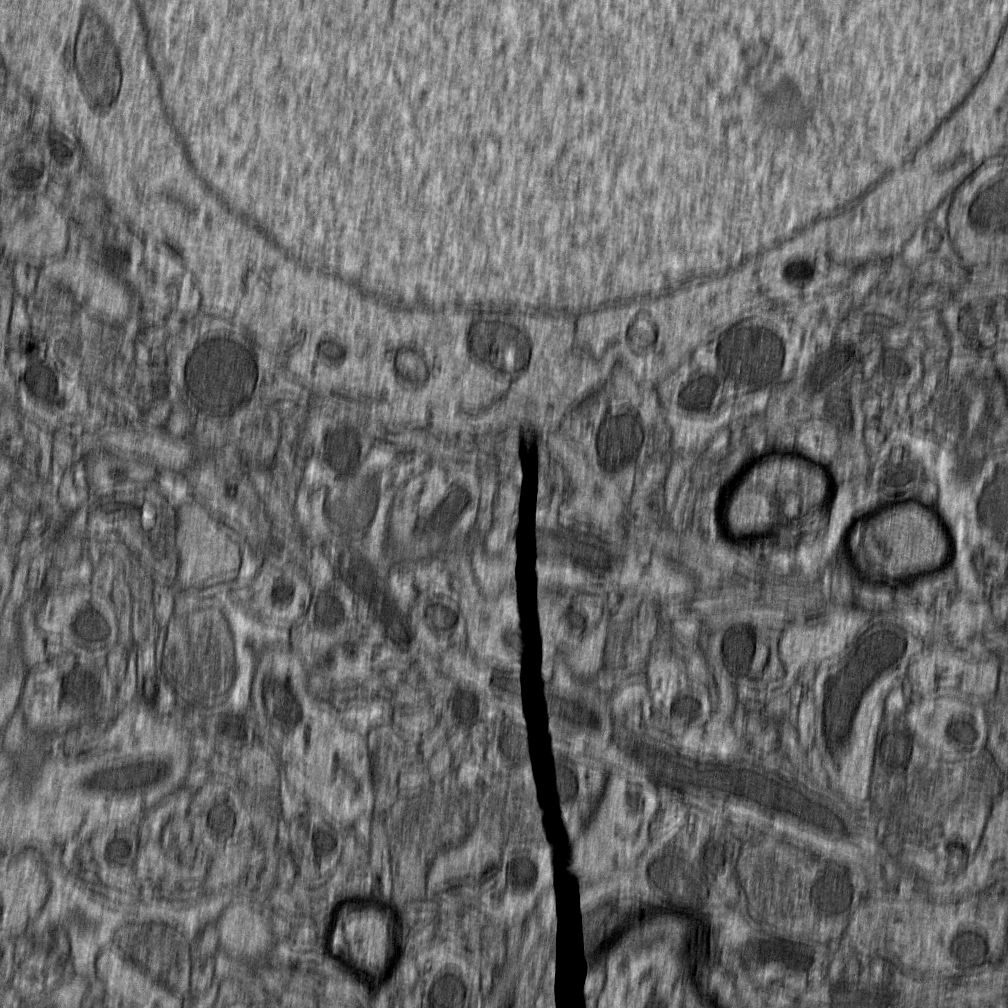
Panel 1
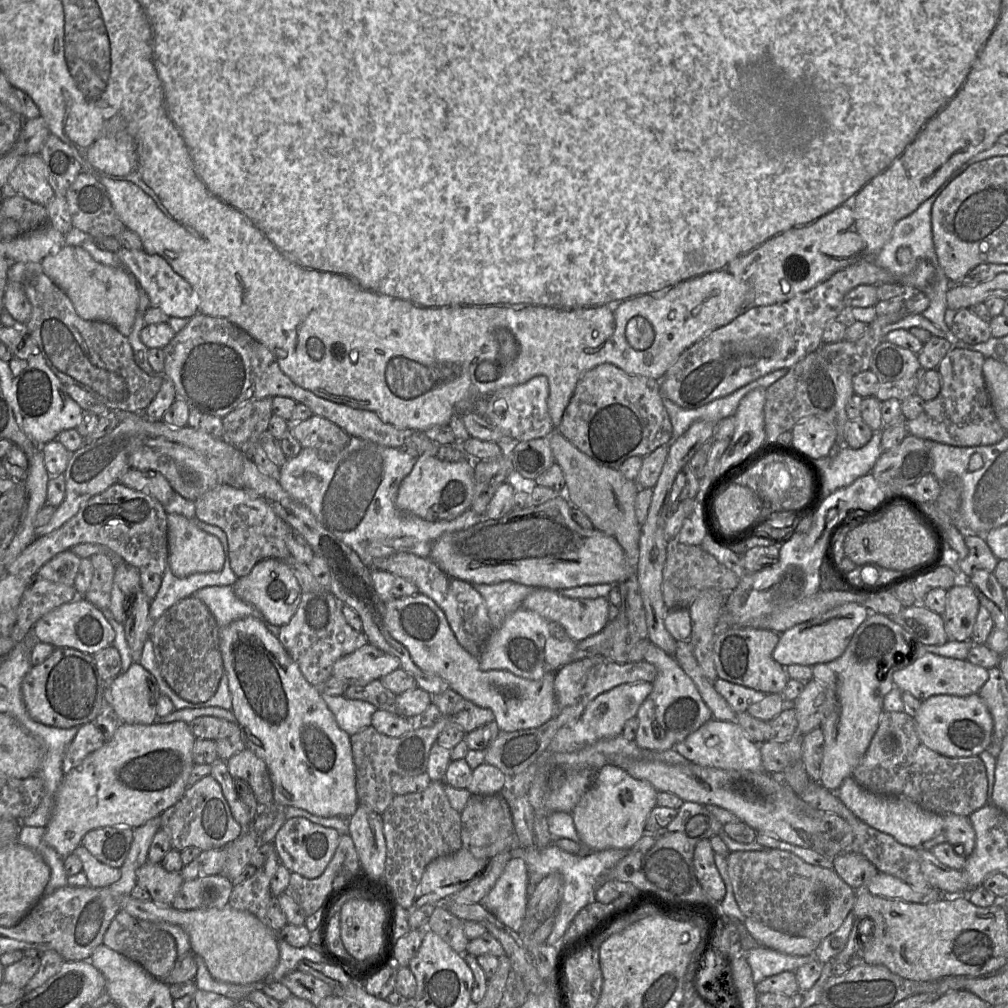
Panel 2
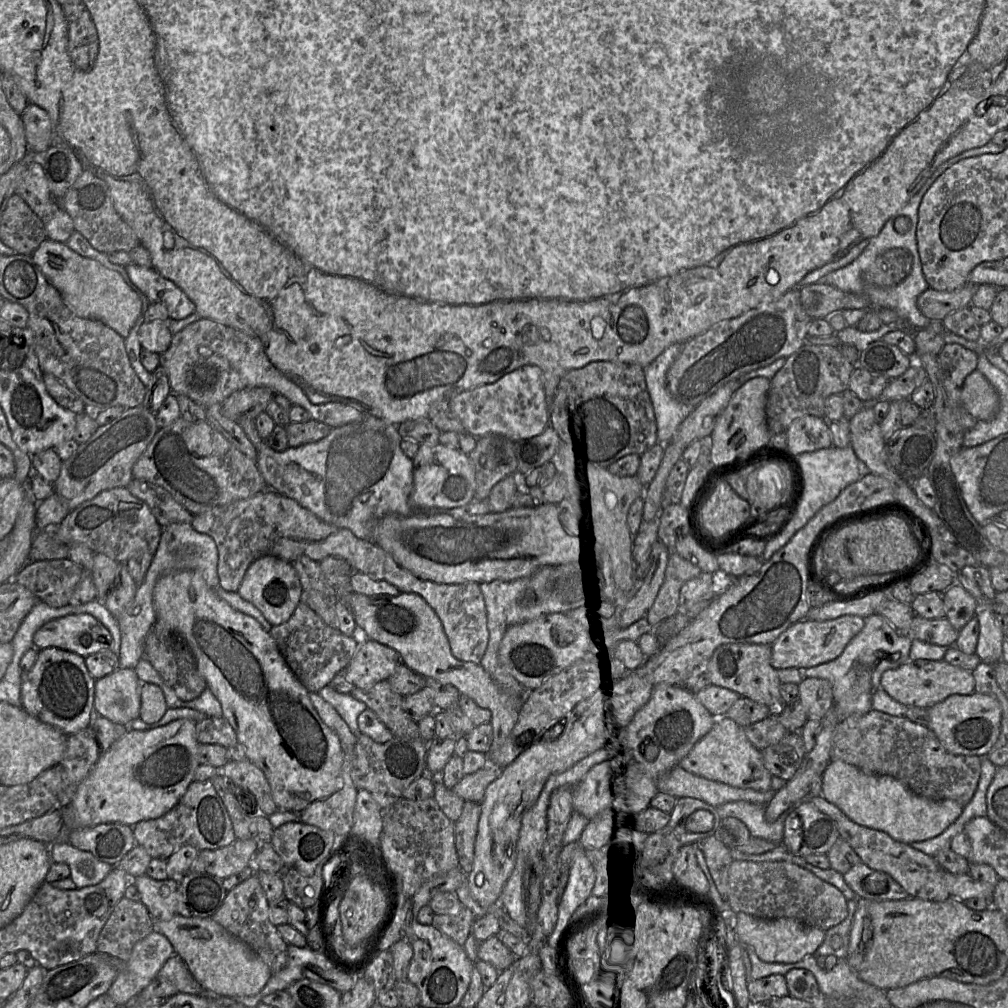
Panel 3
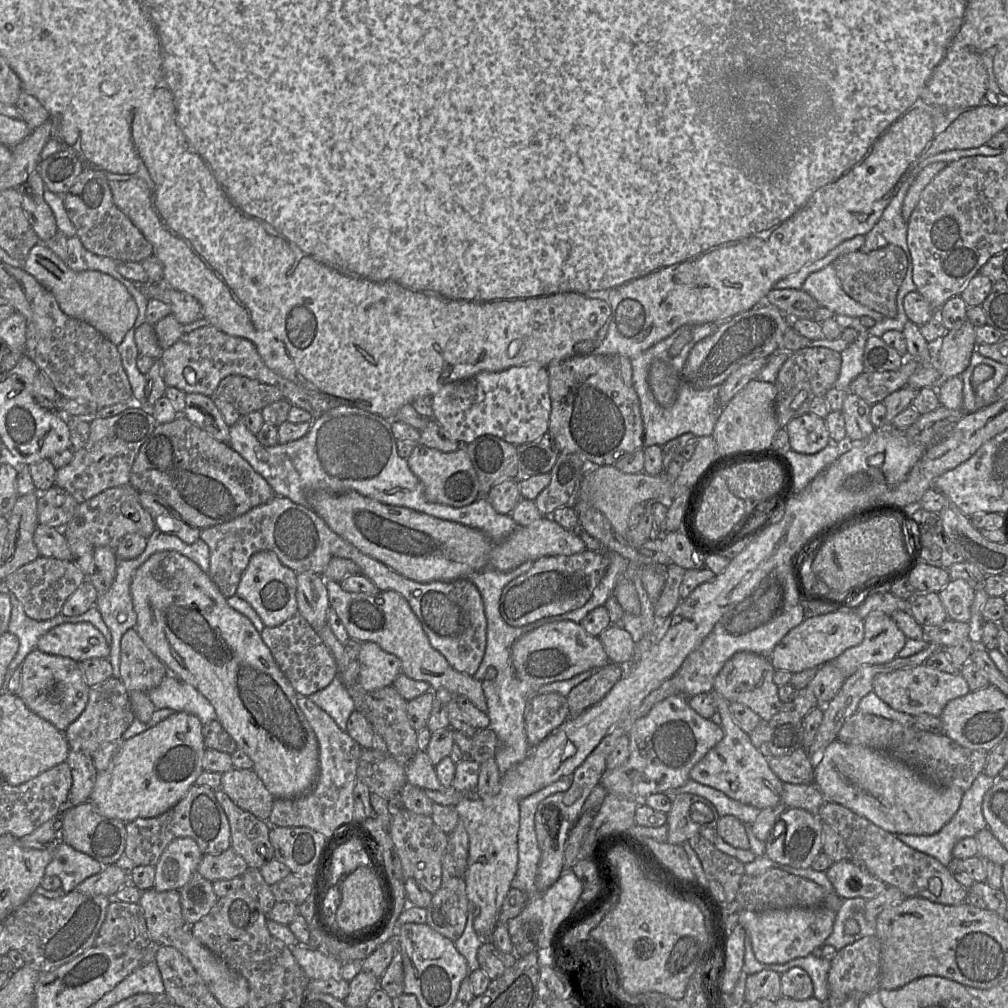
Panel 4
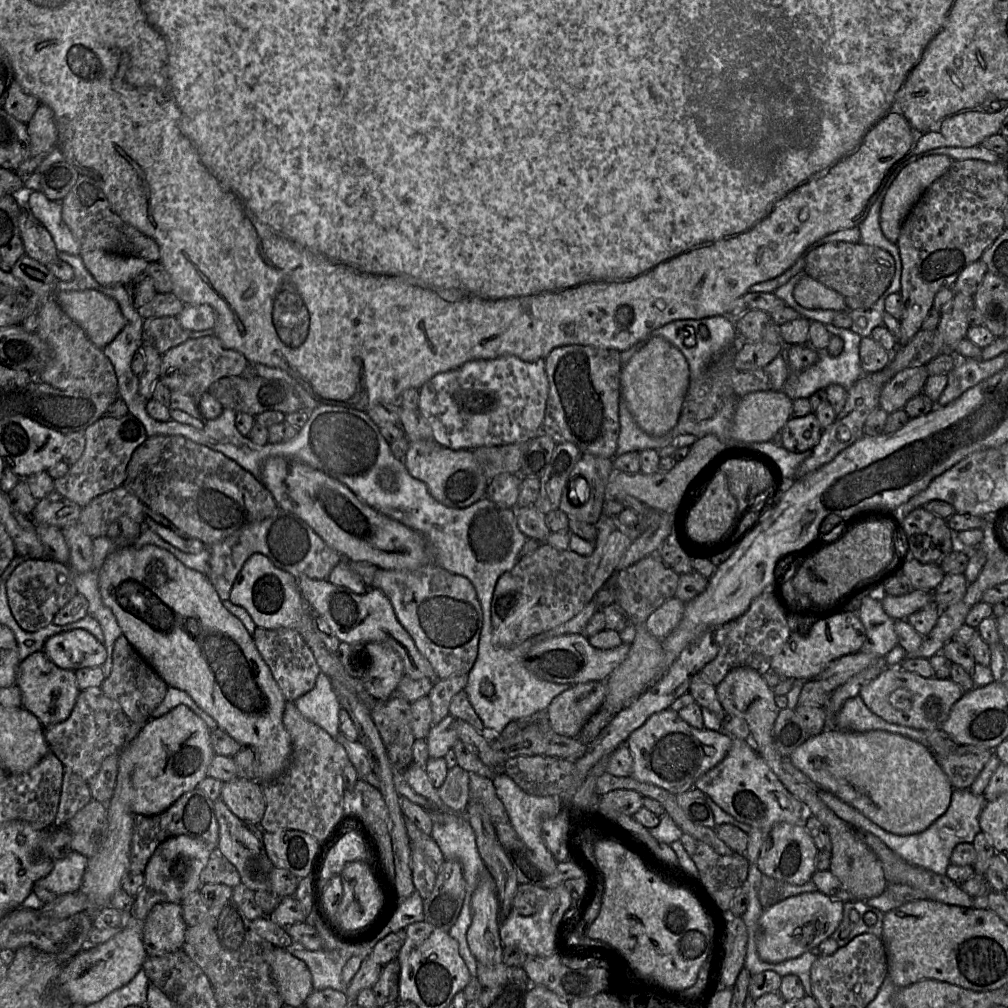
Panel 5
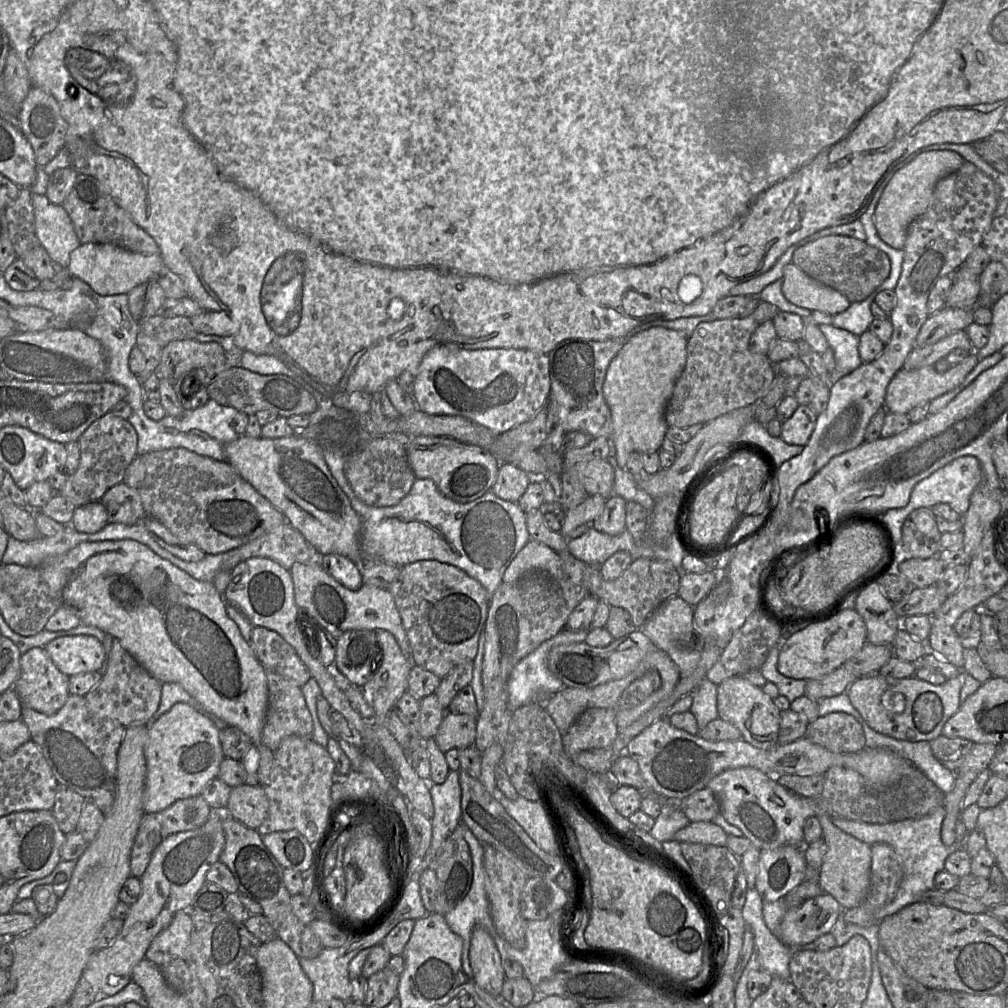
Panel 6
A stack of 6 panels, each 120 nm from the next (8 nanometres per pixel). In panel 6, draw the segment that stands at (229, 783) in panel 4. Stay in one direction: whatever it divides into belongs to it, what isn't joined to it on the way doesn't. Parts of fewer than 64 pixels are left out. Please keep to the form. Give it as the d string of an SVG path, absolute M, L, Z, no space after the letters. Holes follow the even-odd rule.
M244 783L231 788L225 814L248 828L257 829L266 820L268 810L264 787Z

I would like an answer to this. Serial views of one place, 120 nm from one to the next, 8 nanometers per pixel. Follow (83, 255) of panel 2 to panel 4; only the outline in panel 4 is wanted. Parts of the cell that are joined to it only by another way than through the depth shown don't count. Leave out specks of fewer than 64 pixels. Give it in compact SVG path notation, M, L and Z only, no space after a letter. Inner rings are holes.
M41 242L30 250L22 267L54 295L66 315L87 322L114 345L119 345L134 325L138 314L136 301L112 276L99 271L73 271Z

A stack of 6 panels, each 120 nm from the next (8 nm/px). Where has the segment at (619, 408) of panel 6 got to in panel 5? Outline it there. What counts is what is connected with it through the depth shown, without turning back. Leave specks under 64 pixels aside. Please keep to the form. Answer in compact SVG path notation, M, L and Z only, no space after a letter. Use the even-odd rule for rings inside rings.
M649 336L645 344L621 370L621 394L638 426L648 435L668 433L678 422L690 381L683 354L660 336Z

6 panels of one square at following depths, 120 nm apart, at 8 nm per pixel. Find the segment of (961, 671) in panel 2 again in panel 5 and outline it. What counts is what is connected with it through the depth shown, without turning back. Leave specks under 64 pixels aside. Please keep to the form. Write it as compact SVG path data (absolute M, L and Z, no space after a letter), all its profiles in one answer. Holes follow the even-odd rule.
M888 667L878 677L865 684L859 697L875 715L891 724L920 731L941 729L952 706L964 696L963 688L951 679L925 678L899 667Z

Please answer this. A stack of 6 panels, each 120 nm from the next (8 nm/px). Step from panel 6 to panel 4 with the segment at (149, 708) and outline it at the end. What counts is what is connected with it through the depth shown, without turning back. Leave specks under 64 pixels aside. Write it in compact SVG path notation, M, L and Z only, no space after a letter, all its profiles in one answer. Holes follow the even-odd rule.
M129 629L120 642L119 679L127 691L149 693L167 676L165 665L147 648L135 629Z

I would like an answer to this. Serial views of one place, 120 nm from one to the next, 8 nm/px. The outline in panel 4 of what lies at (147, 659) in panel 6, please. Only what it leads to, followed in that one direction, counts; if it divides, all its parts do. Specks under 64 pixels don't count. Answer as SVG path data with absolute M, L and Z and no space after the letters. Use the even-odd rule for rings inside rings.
M176 551L157 552L151 555L134 573L130 593L137 614L137 623L134 627L137 634L147 648L165 665L169 674L196 688L211 703L215 709L217 720L234 739L238 750L242 750L250 757L253 762L253 770L274 799L295 798L310 790L319 773L319 747L316 735L297 704L297 692L279 668L270 649L264 643L260 632L256 630L252 622L227 604L227 598L221 594L207 573L203 572L193 561Z

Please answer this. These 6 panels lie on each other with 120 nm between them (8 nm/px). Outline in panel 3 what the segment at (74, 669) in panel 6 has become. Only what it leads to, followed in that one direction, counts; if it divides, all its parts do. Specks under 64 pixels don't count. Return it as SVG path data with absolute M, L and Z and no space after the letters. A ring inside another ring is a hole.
M74 614L53 619L39 628L33 636L38 650L60 648L82 657L103 650L112 650L109 630L89 614Z

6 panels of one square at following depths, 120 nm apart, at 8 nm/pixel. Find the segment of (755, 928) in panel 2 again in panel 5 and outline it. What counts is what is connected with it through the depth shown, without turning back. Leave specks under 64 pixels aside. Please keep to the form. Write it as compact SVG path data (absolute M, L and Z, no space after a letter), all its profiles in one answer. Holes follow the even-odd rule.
M819 891L789 897L765 908L758 920L757 953L768 963L780 963L811 951L829 938L843 917L843 903Z

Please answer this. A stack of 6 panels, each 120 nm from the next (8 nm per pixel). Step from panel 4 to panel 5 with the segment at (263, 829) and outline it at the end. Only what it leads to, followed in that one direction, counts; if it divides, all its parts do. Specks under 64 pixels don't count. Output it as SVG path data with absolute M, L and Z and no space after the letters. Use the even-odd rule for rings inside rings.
M221 798L214 802L219 825L217 853L229 860L237 869L240 880L247 888L257 891L271 891L270 875L274 868L263 844L263 831L259 825L244 822L235 816Z

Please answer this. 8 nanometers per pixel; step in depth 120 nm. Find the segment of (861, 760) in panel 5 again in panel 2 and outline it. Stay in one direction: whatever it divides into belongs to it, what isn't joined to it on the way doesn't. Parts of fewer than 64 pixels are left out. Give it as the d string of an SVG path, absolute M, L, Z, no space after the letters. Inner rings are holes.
M853 776L843 780L836 795L857 818L869 826L891 835L902 845L918 848L924 842L943 833L944 815L926 811L904 797L881 796L871 793L863 789Z

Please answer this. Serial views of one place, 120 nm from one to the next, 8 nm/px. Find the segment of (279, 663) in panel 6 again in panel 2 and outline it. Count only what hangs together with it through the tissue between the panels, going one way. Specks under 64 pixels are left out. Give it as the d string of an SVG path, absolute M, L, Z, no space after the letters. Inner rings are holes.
M328 589L303 593L294 616L280 627L277 635L305 679L317 688L331 676L333 665L340 657L368 643L362 631L348 625L342 613L343 606Z

